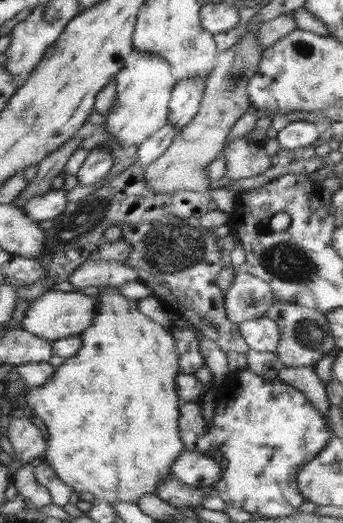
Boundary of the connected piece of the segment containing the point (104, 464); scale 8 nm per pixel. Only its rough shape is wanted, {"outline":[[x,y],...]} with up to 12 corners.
{"outline":[[102,287],[84,346],[22,412],[97,501],[172,478],[175,335]]}

